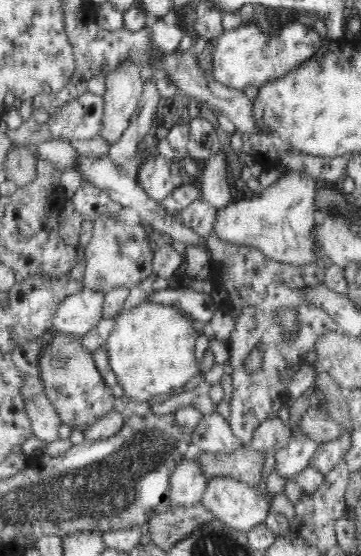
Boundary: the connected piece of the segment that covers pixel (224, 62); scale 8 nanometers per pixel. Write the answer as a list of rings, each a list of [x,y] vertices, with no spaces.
[[[296,20],[273,26],[272,34],[266,36],[256,24],[249,22],[235,29],[224,30],[214,41],[211,74],[215,82],[242,90],[246,85],[262,87],[266,82],[286,75],[303,61],[311,58],[320,46],[332,41],[322,37],[314,28]]]

